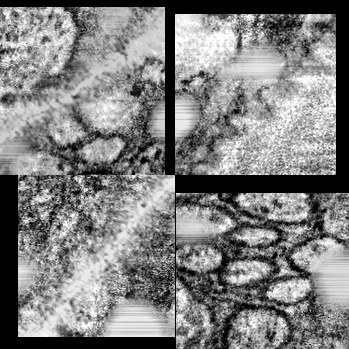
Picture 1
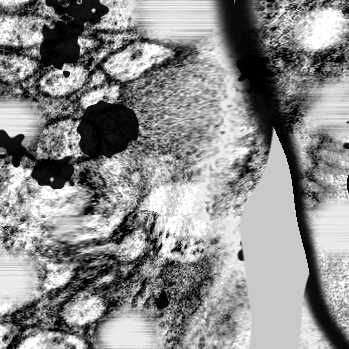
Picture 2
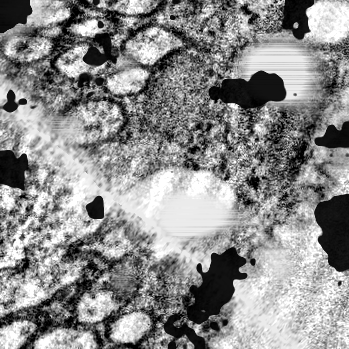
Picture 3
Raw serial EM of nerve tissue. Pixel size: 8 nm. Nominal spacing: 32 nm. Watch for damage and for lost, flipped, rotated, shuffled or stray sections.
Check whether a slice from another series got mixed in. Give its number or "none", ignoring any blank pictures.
none

